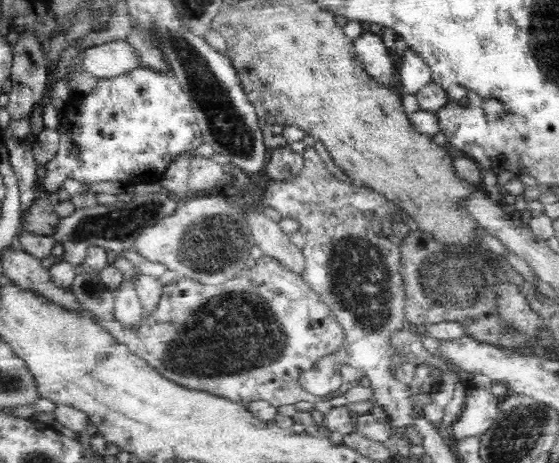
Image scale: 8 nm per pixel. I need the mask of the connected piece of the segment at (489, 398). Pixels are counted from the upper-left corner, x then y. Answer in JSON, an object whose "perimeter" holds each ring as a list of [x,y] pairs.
{"perimeter":[[[474,386],[464,397],[462,413],[452,424],[453,439],[482,435],[497,420],[500,401],[492,389]]]}

